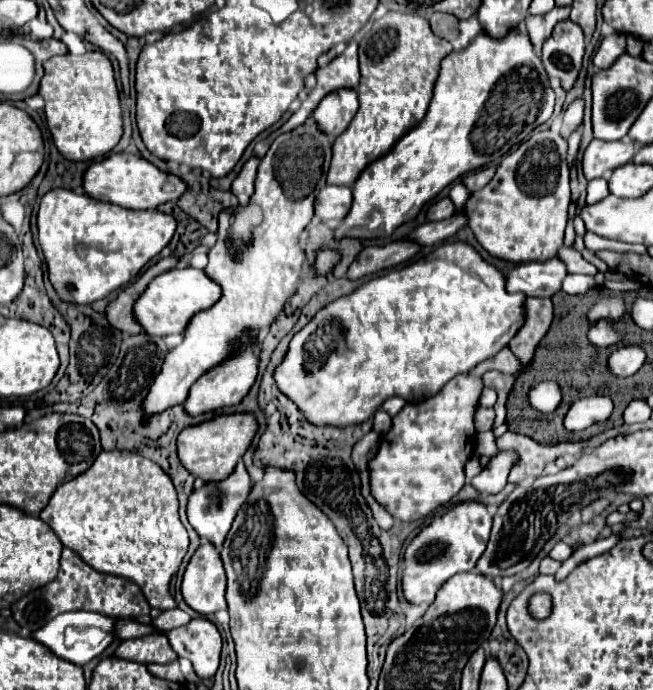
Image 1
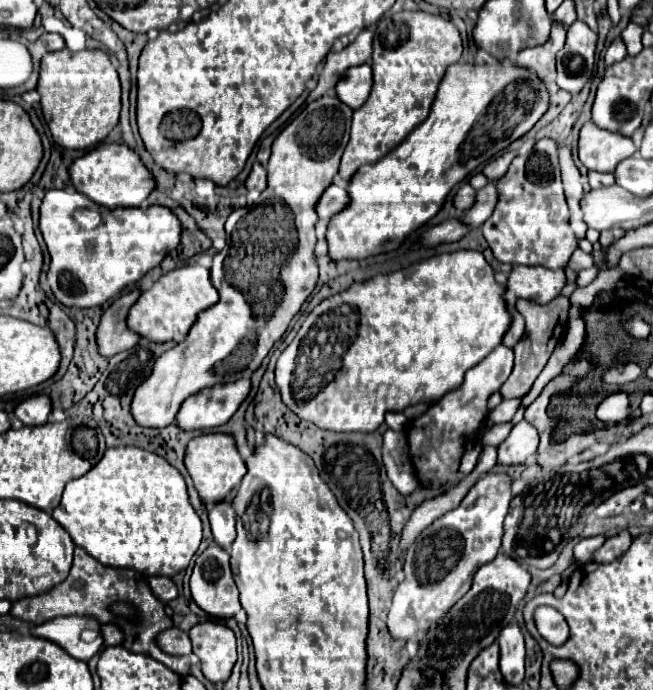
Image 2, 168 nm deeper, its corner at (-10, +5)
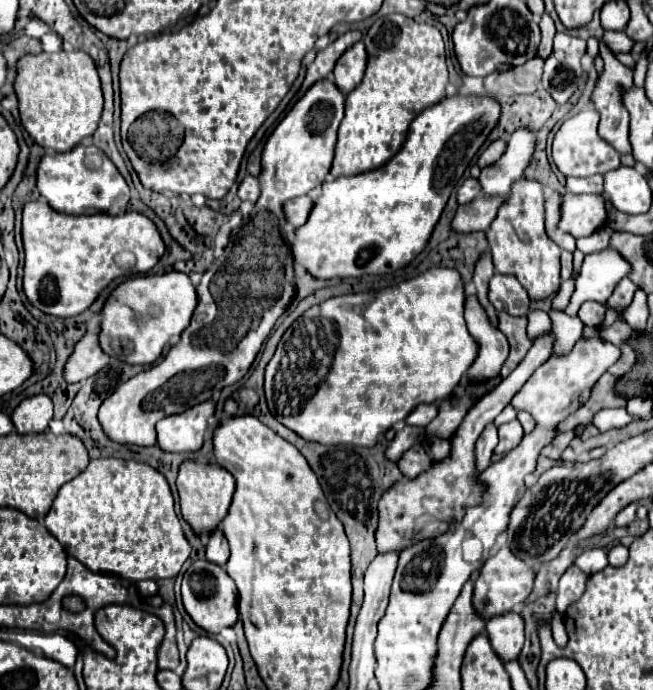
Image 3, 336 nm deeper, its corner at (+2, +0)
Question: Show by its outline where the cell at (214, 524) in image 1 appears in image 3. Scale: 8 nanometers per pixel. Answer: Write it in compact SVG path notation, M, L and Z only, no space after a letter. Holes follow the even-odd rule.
M216 527L210 535L208 535L208 543L206 543L206 559L216 563L216 565L224 565L228 561L228 541L224 539L224 533L220 531L220 527Z

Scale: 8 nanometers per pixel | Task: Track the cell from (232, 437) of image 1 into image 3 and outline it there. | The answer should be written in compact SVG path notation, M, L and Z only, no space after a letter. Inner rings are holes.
M188 459L180 463L178 467L178 479L176 479L178 495L180 495L180 511L182 517L192 525L192 529L200 533L210 533L220 525L220 519L228 513L232 493L234 493L234 477L224 471L220 465L212 463L198 463L194 459Z

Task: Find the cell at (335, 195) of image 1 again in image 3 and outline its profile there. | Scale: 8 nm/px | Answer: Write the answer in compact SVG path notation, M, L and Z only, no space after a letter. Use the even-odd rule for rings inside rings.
M308 195L296 197L296 199L288 201L288 203L284 205L284 213L286 213L286 217L288 217L288 223L290 223L292 227L302 227L302 225L308 221L308 215L310 215L312 207L314 207L314 201L312 201Z

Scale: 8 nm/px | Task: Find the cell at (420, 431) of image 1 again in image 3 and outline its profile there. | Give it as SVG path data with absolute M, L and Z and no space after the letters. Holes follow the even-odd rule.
M468 295L464 315L466 315L468 331L480 343L478 357L472 363L472 367L468 369L466 377L472 383L482 383L482 381L498 377L500 367L504 365L504 361L508 357L508 341L506 341L506 337L488 323L484 309L480 307L480 303L476 301L474 295Z

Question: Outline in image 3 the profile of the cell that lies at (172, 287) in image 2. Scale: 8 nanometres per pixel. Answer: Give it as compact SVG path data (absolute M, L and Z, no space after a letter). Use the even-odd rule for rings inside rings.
M180 271L164 275L134 277L118 285L102 311L100 347L120 361L132 365L152 363L162 355L164 345L172 335L180 335L188 325L198 305L198 293L190 277Z

